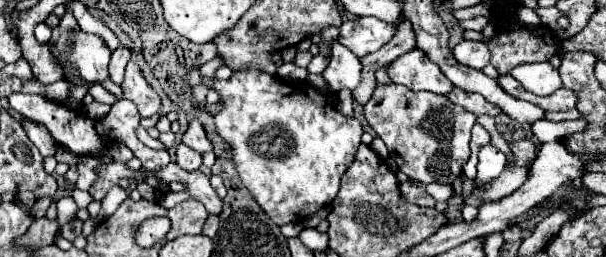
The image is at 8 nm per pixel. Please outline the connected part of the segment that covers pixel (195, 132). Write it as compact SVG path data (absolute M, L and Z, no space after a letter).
M193 119L193 121L189 123L189 127L187 127L187 131L183 133L181 141L183 141L187 147L191 147L191 149L199 151L201 155L213 149L213 147L211 147L211 143L209 143L209 139L205 137L205 131L203 131L201 123L199 123L197 119Z

